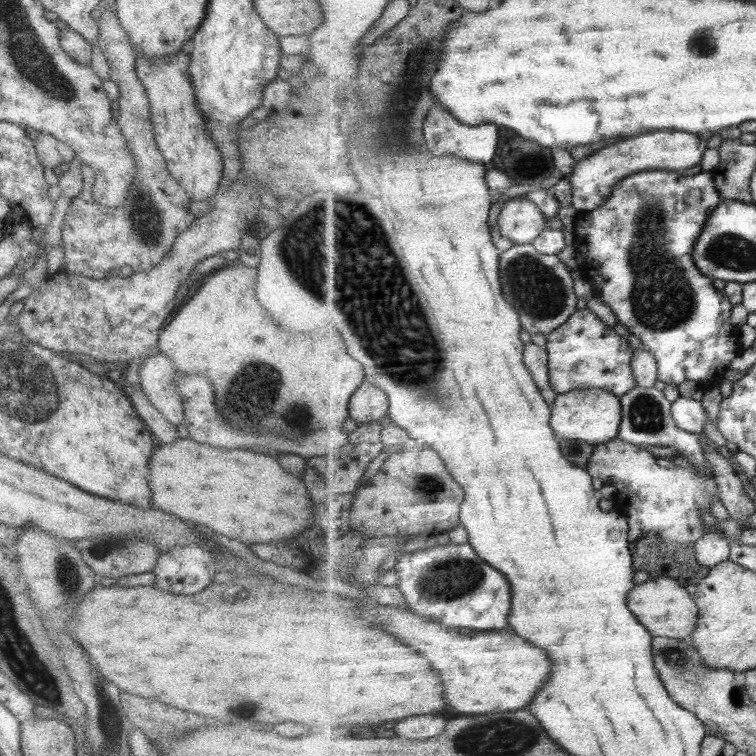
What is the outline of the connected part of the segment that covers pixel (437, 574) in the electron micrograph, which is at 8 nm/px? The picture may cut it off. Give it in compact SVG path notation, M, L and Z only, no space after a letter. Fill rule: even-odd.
M451 542L414 553L404 552L396 570L400 576L397 586L416 614L465 631L510 628L514 602L512 583L482 559L470 542L462 545Z

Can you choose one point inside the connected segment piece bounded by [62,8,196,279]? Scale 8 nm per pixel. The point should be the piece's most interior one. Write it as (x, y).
(156, 210)

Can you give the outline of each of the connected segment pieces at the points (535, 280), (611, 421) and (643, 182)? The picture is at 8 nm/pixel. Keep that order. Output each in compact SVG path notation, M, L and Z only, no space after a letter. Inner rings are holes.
M534 243L514 244L512 248L501 253L501 267L506 300L520 312L523 328L531 335L541 333L549 339L578 312L578 294L576 294L576 286L574 286L572 269L560 260L560 256L542 254Z
M603 388L576 389L558 394L553 408L554 433L561 440L586 441L596 447L619 438L623 418L621 397Z
M682 171L660 172L660 174L636 173L626 178L626 180L618 182L613 197L610 198L606 205L592 212L581 213L575 223L576 244L574 247L578 252L585 251L588 255L580 269L588 277L594 290L598 291L598 295L602 296L602 299L610 304L612 310L618 315L620 323L626 326L636 337L639 337L643 344L656 355L660 367L660 379L668 384L679 385L688 382L688 380L694 380L704 388L718 385L724 380L724 376L728 374L732 362L742 355L744 350L741 342L741 328L732 324L734 303L725 290L720 291L713 285L714 279L712 277L702 273L696 259L694 259L694 250L696 250L698 240L700 240L710 216L722 204L722 199L721 191L717 189L713 171L701 171L694 176L684 176Z

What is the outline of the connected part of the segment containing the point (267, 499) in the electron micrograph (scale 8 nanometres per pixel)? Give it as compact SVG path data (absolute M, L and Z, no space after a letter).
M190 438L176 440L170 446L160 446L154 450L154 456L150 460L150 474L146 479L154 500L152 506L176 514L182 520L204 524L214 532L218 532L213 536L236 538L244 544L288 540L298 536L304 528L308 528L314 522L314 514L312 514L314 501L310 500L304 482L282 470L282 466L272 456L266 454L248 452L248 450L212 448L206 444L198 444Z

